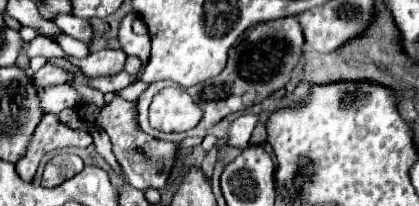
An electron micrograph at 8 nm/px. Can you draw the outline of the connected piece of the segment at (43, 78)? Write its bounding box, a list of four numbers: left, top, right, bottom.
[31,64,71,88]

